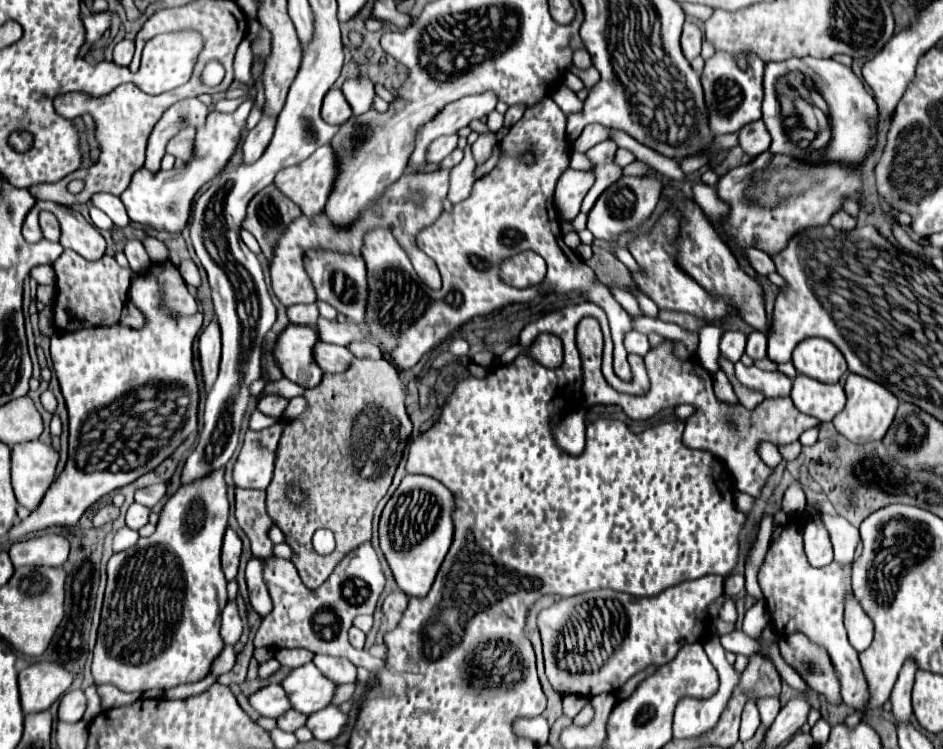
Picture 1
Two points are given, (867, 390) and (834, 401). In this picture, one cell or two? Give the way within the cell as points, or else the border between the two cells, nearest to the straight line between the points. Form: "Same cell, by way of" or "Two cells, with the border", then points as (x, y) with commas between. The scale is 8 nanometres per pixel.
Two cells, with the border (832, 422), (834, 420), (834, 417), (838, 415), (838, 413), (840, 413), (842, 409), (844, 409), (847, 401), (845, 389), (843, 387)

